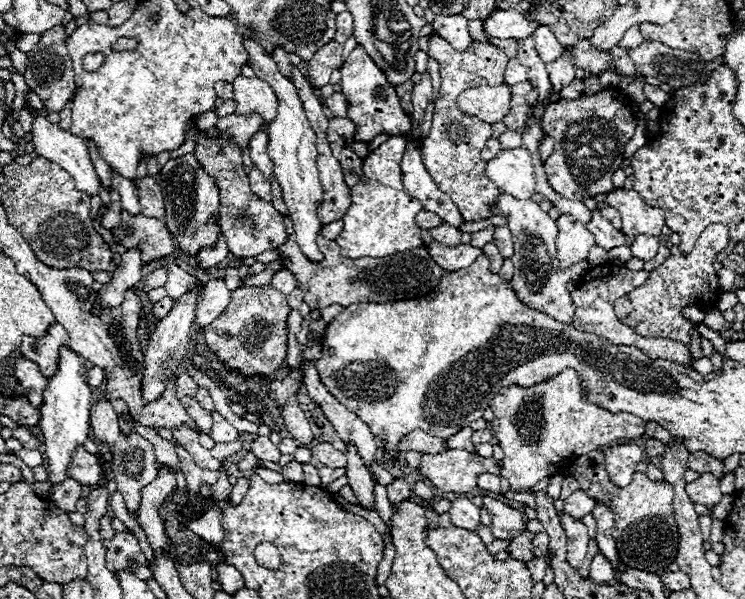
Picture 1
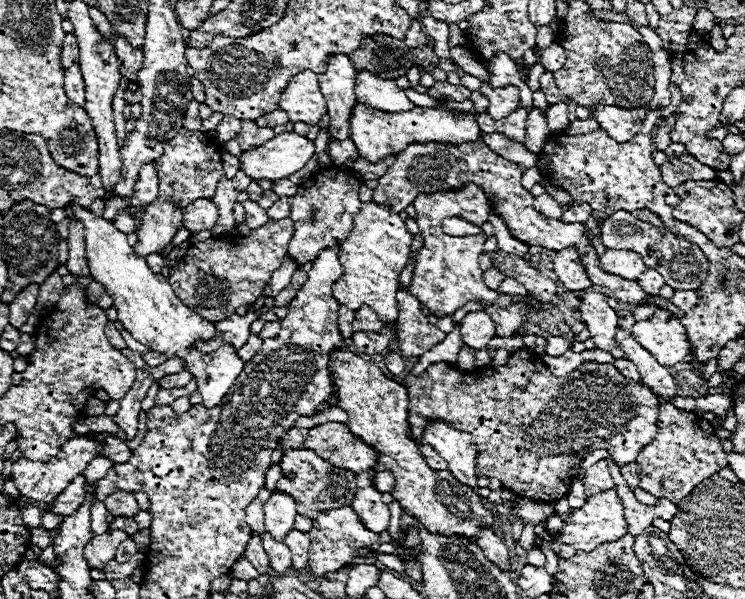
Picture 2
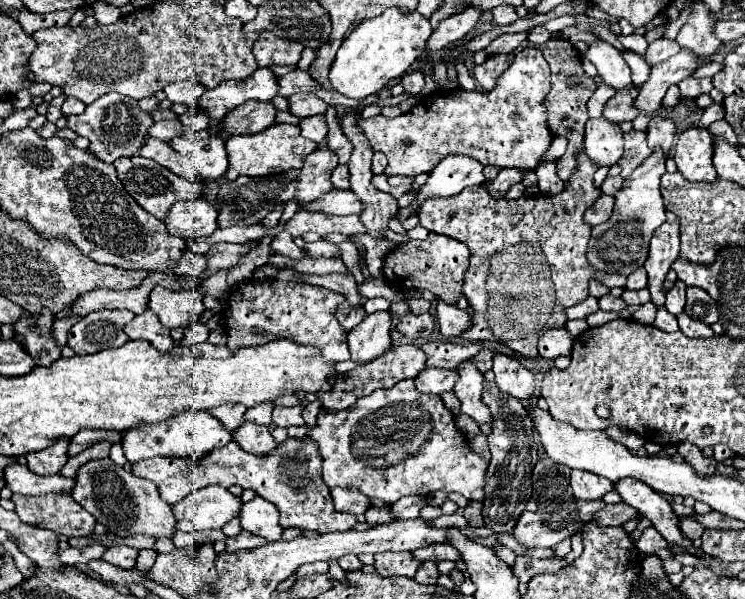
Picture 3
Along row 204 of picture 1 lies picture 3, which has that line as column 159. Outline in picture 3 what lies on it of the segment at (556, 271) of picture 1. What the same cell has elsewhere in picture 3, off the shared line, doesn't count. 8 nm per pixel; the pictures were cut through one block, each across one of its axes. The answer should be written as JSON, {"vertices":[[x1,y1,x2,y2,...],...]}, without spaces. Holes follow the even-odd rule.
{"vertices":[[110,458,90,460,78,470,76,486,72,490,72,498,78,500,98,524,106,526,106,530,118,538,128,538,134,534,146,534,152,538,172,538,176,532,176,518,172,514,172,506,160,500,160,492,152,482,142,482,132,472,116,466]]}

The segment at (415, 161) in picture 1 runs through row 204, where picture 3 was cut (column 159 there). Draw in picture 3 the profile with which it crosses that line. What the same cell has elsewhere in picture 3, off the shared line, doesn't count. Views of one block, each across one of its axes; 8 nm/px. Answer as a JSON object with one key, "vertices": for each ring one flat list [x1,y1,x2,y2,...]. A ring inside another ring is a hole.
{"vertices":[[184,412,178,416,172,416,164,422,156,424,142,424,136,428,126,430,124,434,124,452,128,462,136,462,138,458,154,458,154,456,166,456,166,458,186,458,186,460,202,460,208,452,224,446,230,442,230,432,224,430,224,426,212,418,208,412]]}

